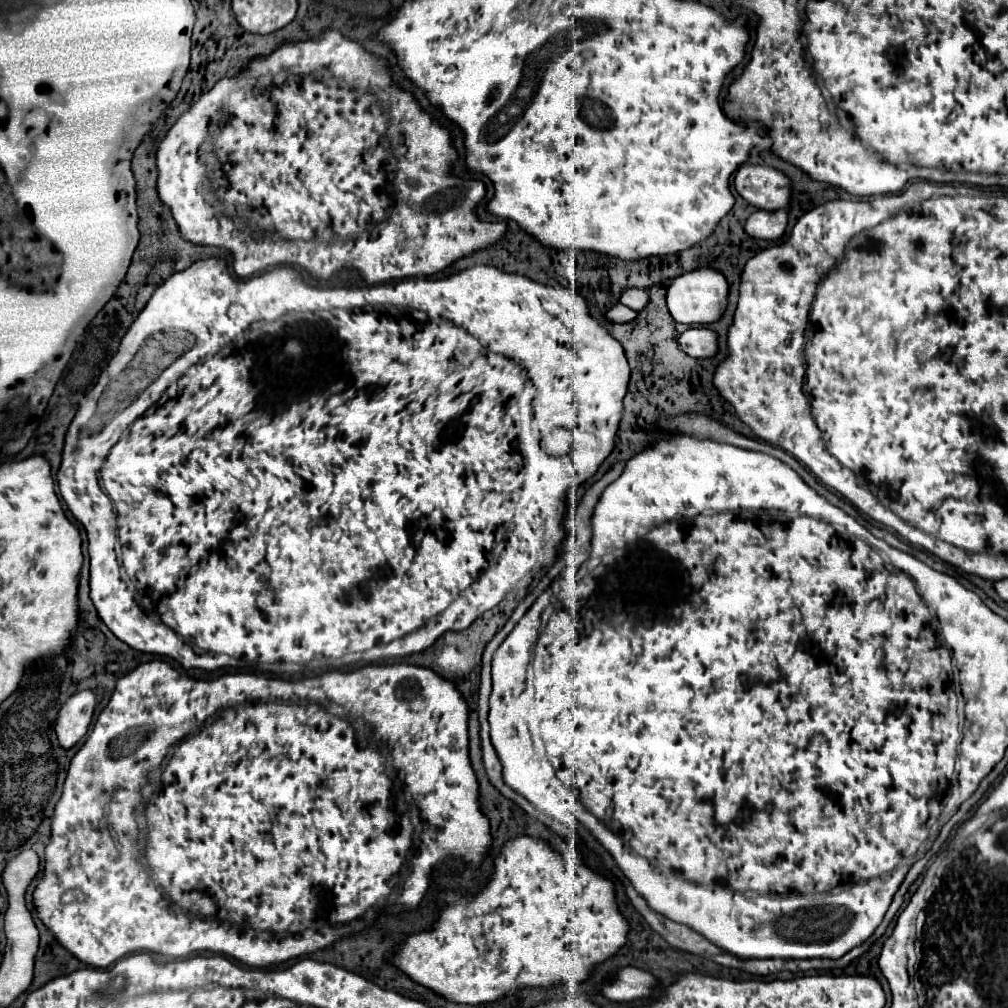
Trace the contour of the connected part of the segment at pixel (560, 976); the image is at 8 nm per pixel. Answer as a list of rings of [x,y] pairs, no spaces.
[[[530,836],[510,840],[496,858],[496,872],[488,886],[472,898],[462,898],[452,892],[444,894],[440,900],[446,900],[448,906],[442,910],[434,930],[410,936],[398,948],[392,962],[418,984],[462,1004],[494,1002],[522,986],[550,986],[554,982],[564,982],[568,988],[576,988],[586,980],[594,964],[610,958],[626,944],[628,922],[618,912],[610,880],[586,868],[578,858],[576,848],[574,862],[570,860],[570,866],[566,866],[566,862],[566,858],[560,858],[560,854],[542,840]]]

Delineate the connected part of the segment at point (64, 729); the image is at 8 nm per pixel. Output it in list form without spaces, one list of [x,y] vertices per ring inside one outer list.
[[[90,690],[76,692],[70,696],[58,710],[56,718],[56,736],[62,748],[72,748],[88,732],[88,724],[94,716],[96,696]]]

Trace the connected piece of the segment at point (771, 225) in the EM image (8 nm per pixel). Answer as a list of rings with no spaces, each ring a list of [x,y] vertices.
[[[756,210],[754,214],[748,216],[744,230],[746,234],[750,234],[752,238],[760,238],[760,240],[776,240],[784,234],[786,230],[786,222],[788,222],[788,214],[786,210]]]

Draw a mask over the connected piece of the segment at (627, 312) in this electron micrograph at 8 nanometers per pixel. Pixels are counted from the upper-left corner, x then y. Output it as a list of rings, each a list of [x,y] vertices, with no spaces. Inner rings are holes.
[[[614,304],[608,312],[606,312],[606,320],[610,322],[630,322],[632,318],[636,318],[636,312],[626,308],[624,304]]]

